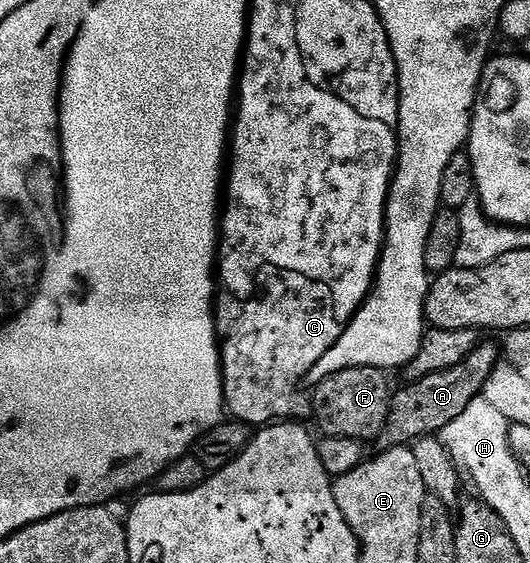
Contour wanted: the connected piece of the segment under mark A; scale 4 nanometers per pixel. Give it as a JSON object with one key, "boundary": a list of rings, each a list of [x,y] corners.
{"boundary":[[[479,342],[459,366],[443,370],[439,374],[427,374],[421,380],[406,383],[392,393],[389,413],[383,433],[384,443],[389,446],[409,446],[424,436],[437,436],[449,422],[454,422],[473,399],[480,397],[485,383],[499,363],[499,348]]]}

